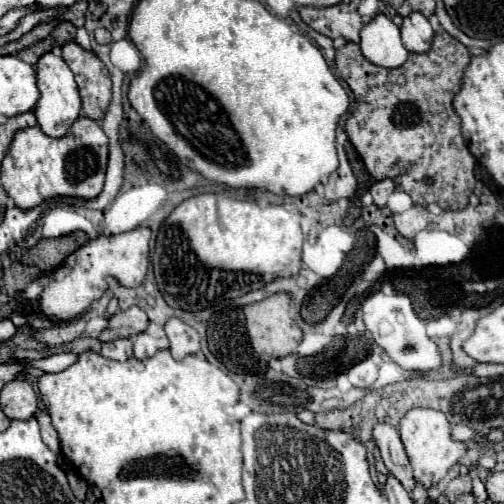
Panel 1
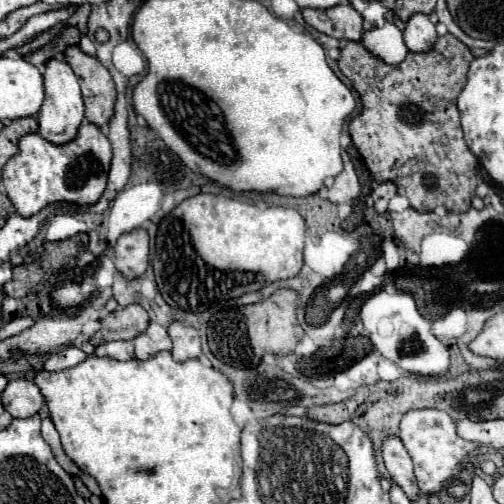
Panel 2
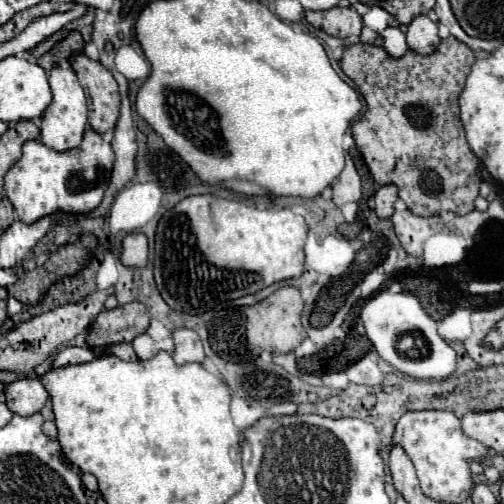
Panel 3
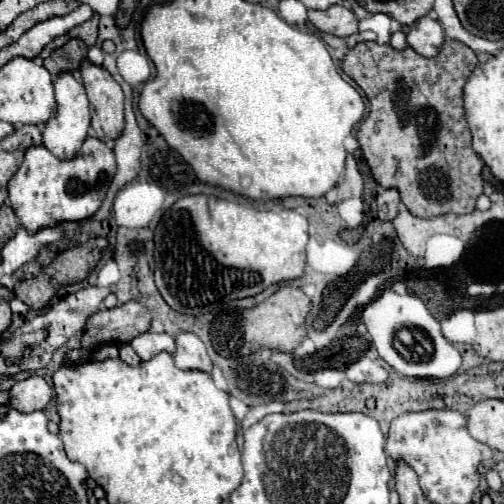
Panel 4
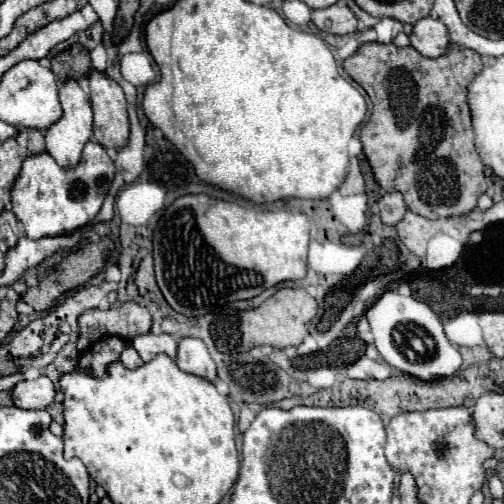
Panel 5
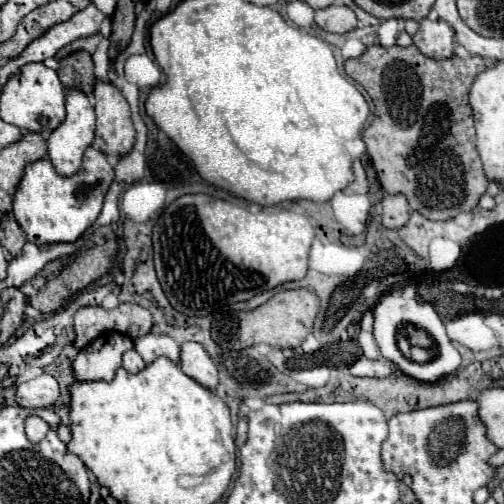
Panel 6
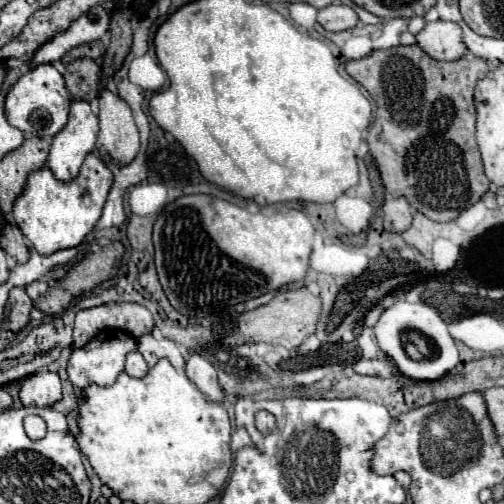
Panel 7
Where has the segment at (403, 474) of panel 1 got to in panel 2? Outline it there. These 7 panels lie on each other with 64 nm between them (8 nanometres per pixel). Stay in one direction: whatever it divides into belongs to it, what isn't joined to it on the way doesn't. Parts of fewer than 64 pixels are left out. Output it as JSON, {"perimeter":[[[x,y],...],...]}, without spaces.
{"perimeter":[[[388,436],[382,444],[382,456],[384,456],[384,464],[386,464],[394,484],[398,484],[406,492],[406,496],[414,502],[420,496],[420,490],[416,484],[412,460],[410,460],[404,444],[398,438]]]}

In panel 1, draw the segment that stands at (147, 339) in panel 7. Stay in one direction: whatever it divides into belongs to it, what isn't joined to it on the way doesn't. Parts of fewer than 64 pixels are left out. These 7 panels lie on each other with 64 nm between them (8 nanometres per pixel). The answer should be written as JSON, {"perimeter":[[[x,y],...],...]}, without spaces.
{"perimeter":[[[142,332],[134,338],[134,356],[138,360],[146,360],[164,348],[168,348],[168,338],[152,338],[146,332]]]}

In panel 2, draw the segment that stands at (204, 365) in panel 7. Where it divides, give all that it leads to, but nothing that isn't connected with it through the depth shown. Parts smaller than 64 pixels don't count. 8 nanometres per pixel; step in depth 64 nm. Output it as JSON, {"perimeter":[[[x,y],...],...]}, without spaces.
{"perimeter":[[[174,322],[168,328],[168,334],[170,334],[172,342],[174,342],[172,356],[174,356],[176,362],[184,362],[184,360],[190,360],[190,358],[200,358],[200,354],[202,354],[200,334],[194,328]]]}

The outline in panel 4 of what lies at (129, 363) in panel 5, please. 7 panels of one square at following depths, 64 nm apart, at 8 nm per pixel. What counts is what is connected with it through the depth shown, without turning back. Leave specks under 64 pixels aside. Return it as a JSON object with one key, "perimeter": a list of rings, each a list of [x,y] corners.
{"perimeter":[[[122,344],[122,346],[120,346],[120,358],[122,358],[128,366],[138,366],[138,364],[142,362],[130,344]]]}

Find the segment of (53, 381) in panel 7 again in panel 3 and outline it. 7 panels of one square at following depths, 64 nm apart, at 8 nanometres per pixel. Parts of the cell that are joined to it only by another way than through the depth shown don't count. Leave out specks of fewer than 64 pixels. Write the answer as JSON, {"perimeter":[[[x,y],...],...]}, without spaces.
{"perimeter":[[[20,378],[6,386],[6,406],[20,416],[32,416],[42,410],[48,390],[38,378]]]}

